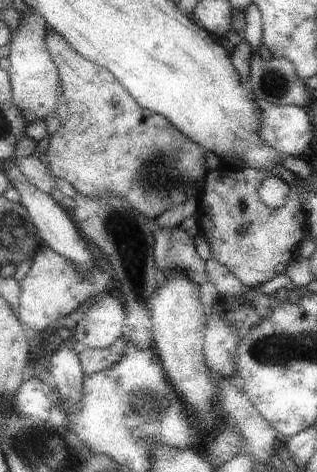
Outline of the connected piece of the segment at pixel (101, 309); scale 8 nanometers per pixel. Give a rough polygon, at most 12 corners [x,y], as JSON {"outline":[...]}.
{"outline":[[104,296],[71,336],[88,348],[124,338],[126,309]]}

